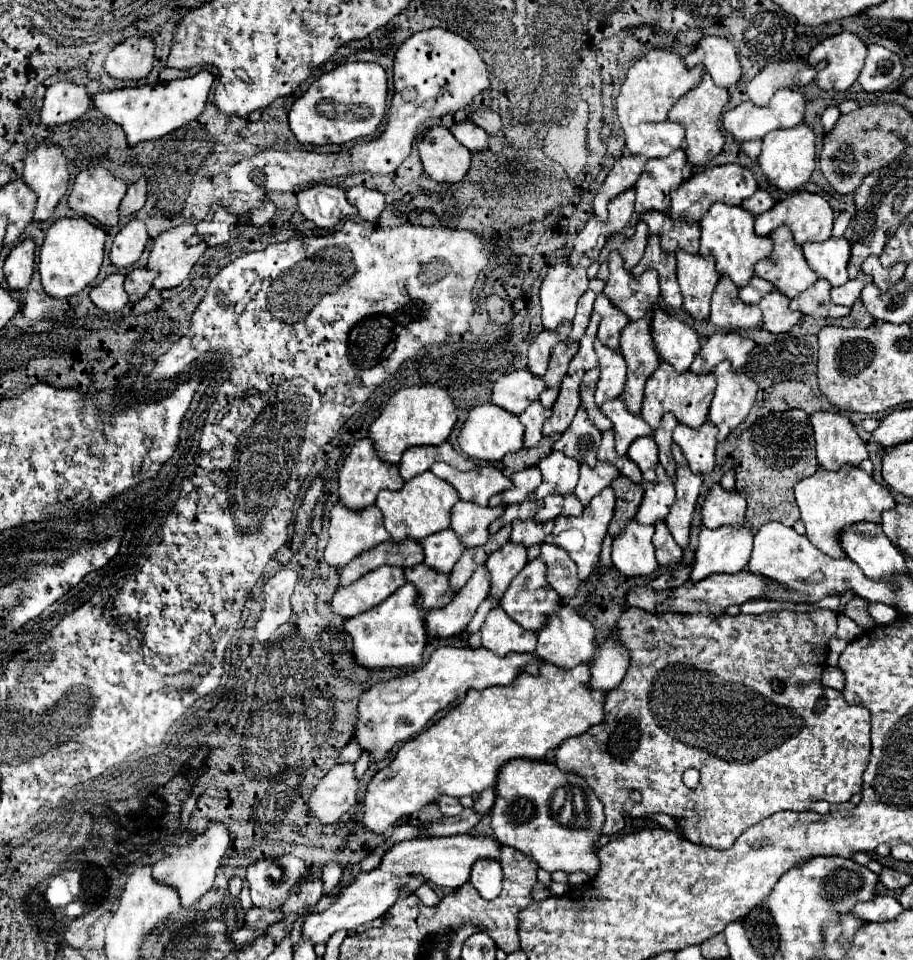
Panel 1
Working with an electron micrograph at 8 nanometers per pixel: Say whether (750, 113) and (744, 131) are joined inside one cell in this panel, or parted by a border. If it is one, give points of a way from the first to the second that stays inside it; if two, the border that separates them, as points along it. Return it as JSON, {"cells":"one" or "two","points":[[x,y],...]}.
{"cells":"one","points":[[750,122]]}

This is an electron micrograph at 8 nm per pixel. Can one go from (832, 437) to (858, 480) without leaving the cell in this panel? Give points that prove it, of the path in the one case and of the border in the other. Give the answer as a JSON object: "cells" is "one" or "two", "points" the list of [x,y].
{"cells":"two","points":[[818,468],[827,471],[837,472],[839,471],[839,469],[844,468],[845,465],[852,465],[854,467],[860,466]]}

